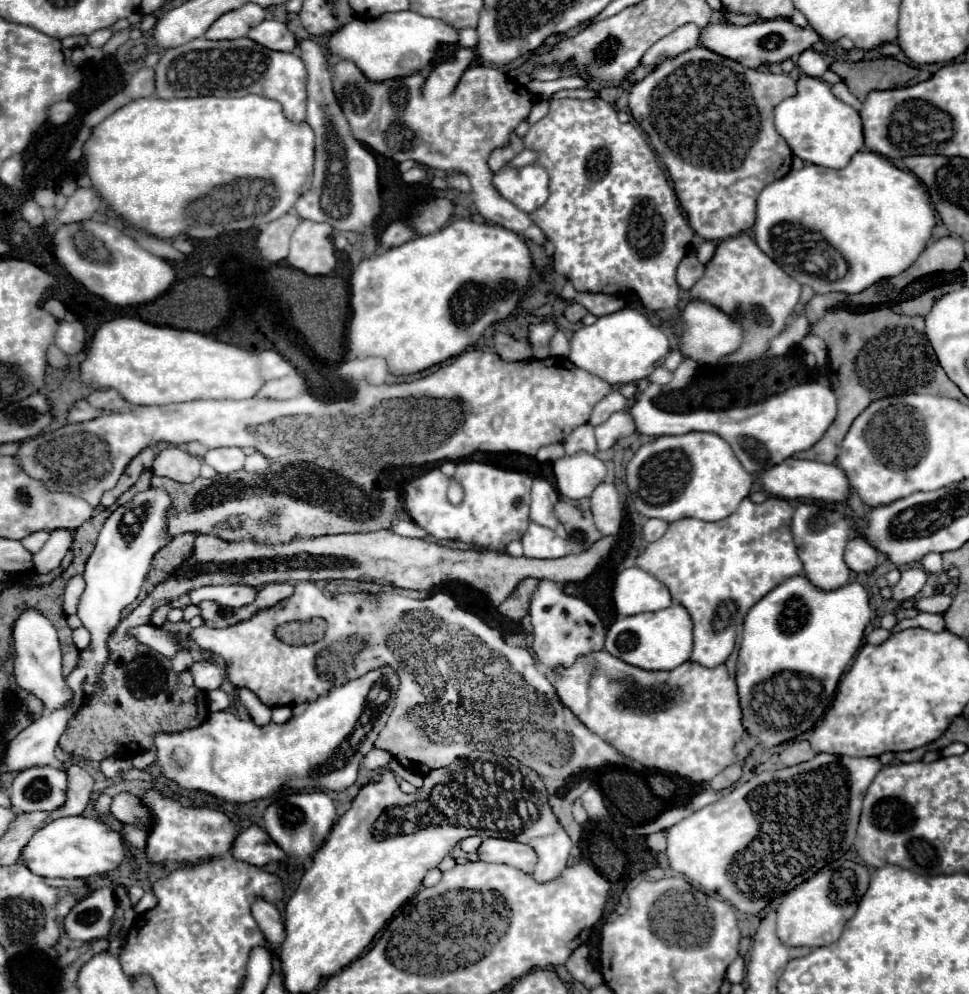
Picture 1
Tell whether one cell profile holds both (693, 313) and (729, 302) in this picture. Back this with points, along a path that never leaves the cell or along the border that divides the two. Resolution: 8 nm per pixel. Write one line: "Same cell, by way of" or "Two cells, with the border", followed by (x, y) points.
Two cells, with the border (691, 299), (711, 302), (742, 325), (745, 332), (742, 345), (739, 347), (739, 350), (727, 355), (724, 360)

